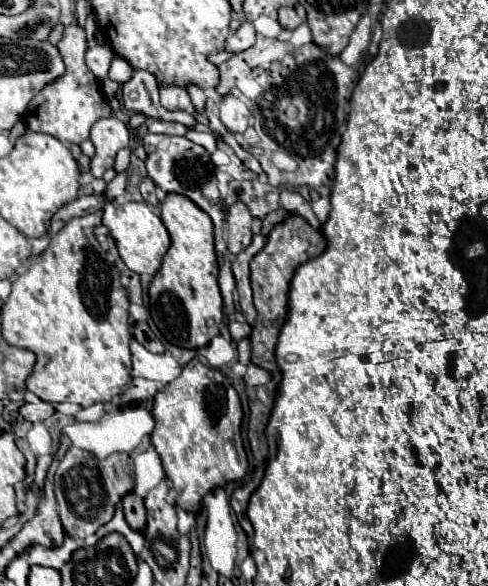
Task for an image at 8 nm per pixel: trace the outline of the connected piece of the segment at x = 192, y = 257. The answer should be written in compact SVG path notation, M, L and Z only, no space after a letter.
M167 193L161 201L161 221L169 231L171 247L167 249L159 271L155 273L149 297L151 317L163 337L179 347L197 349L207 345L213 335L219 335L223 321L223 299L217 285L217 255L213 245L213 221L203 209L197 209L189 197Z

